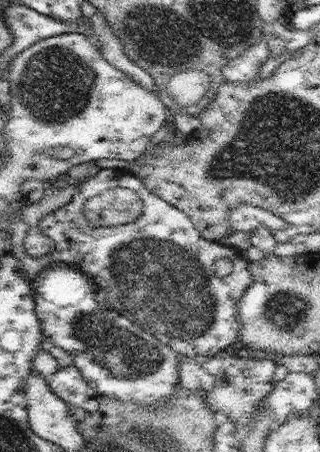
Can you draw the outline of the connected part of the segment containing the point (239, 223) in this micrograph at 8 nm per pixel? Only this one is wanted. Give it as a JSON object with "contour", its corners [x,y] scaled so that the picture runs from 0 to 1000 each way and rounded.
{"contour":[[[756,451],[716,473],[722,509],[791,511],[813,502],[850,509],[888,509],[891,489],[825,460]]]}

